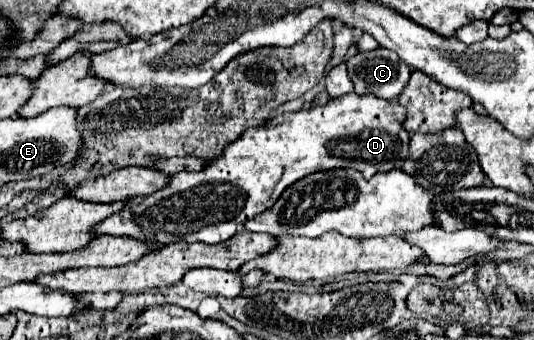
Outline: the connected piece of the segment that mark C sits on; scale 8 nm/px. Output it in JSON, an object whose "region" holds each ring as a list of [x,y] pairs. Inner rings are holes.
{"region":[[[387,48],[359,52],[347,60],[347,70],[357,94],[371,92],[389,100],[403,92],[411,76],[409,64]]]}

